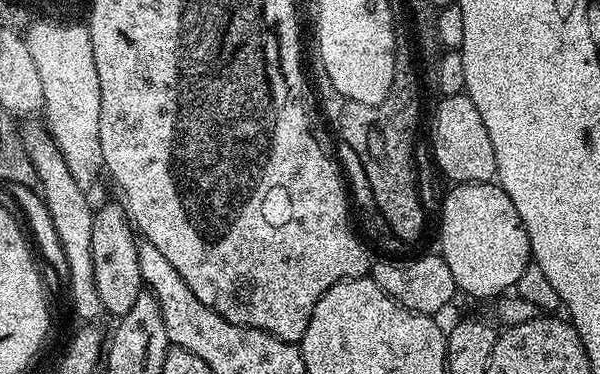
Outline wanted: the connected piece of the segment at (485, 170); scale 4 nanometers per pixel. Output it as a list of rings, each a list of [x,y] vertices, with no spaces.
[[[467,93],[446,95],[439,100],[436,116],[432,119],[432,155],[446,178],[457,183],[491,183],[496,179],[494,145],[490,145],[490,133],[482,122],[474,101]]]

